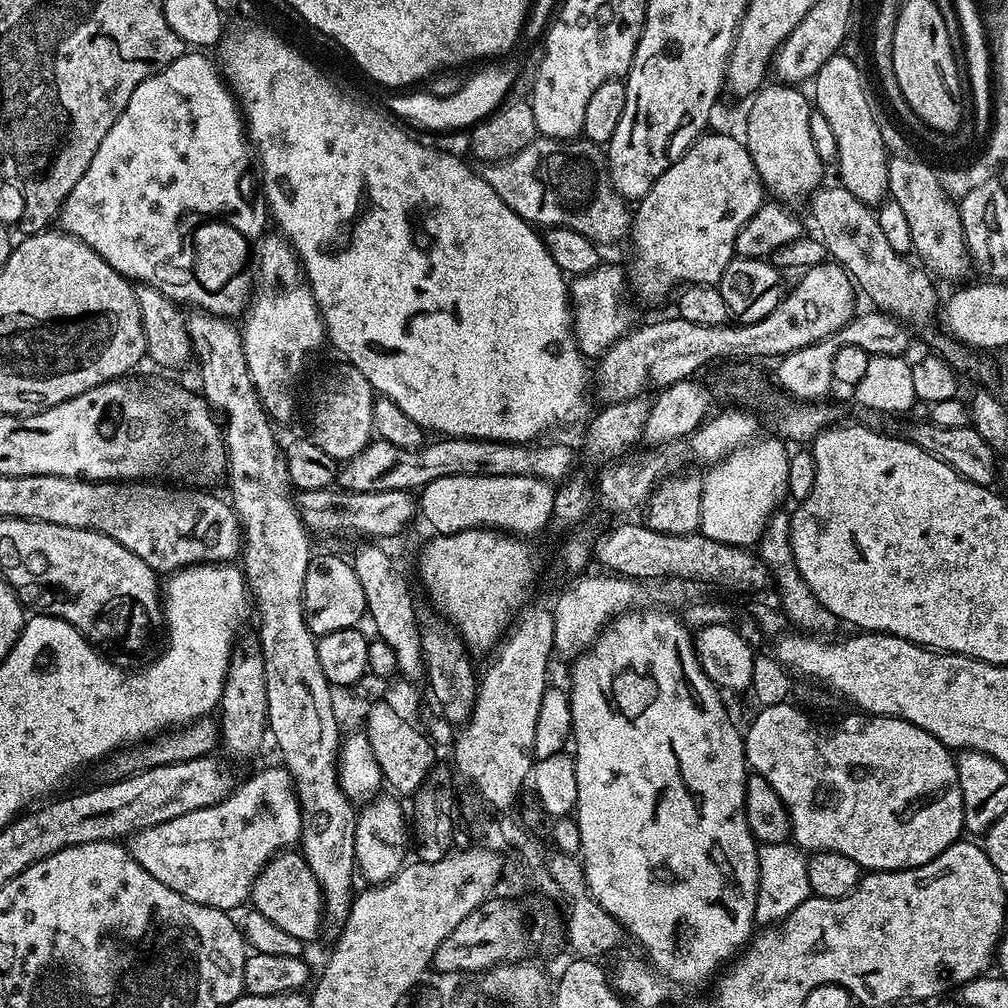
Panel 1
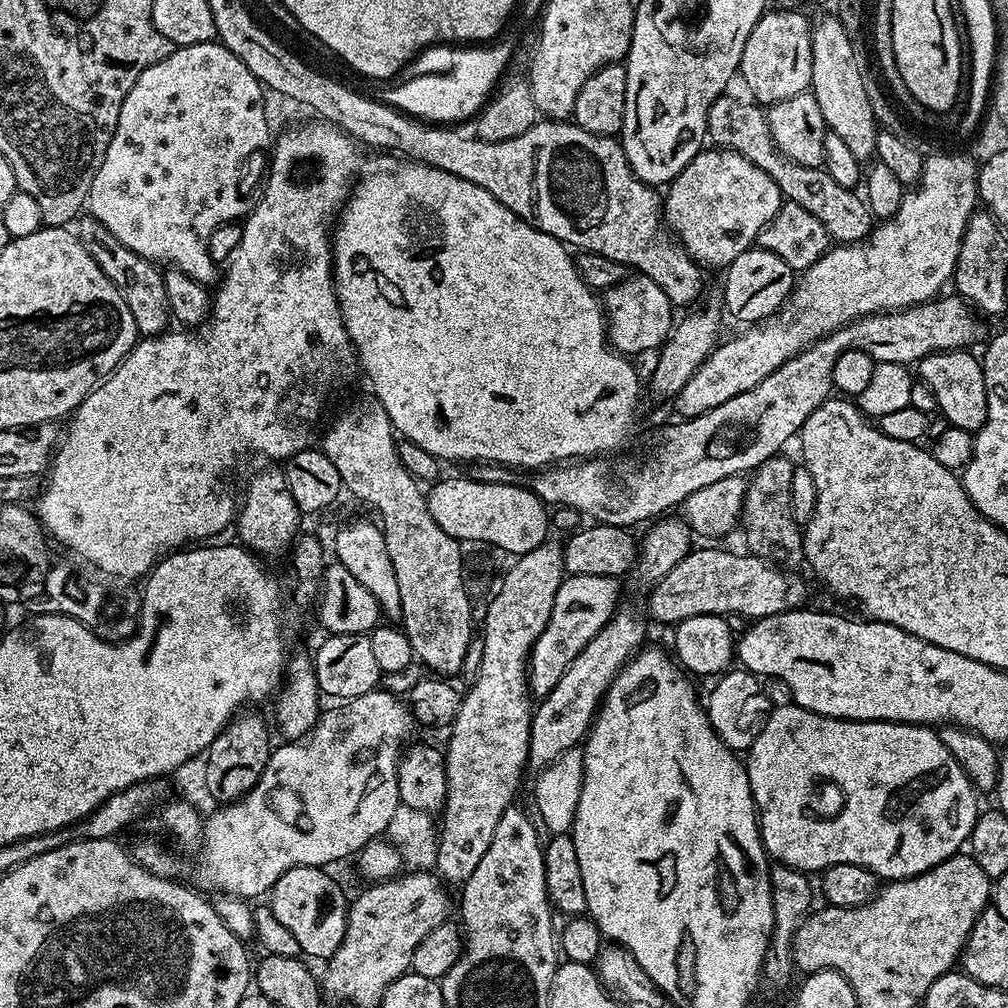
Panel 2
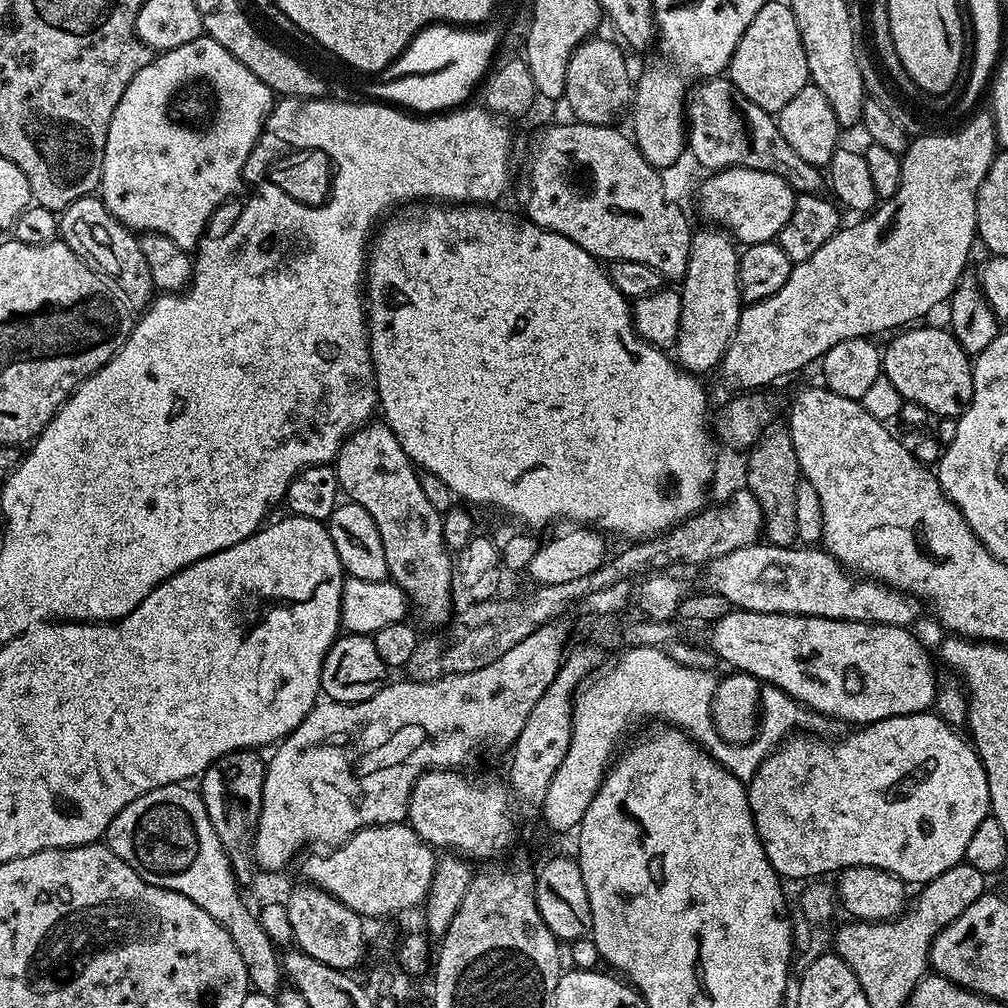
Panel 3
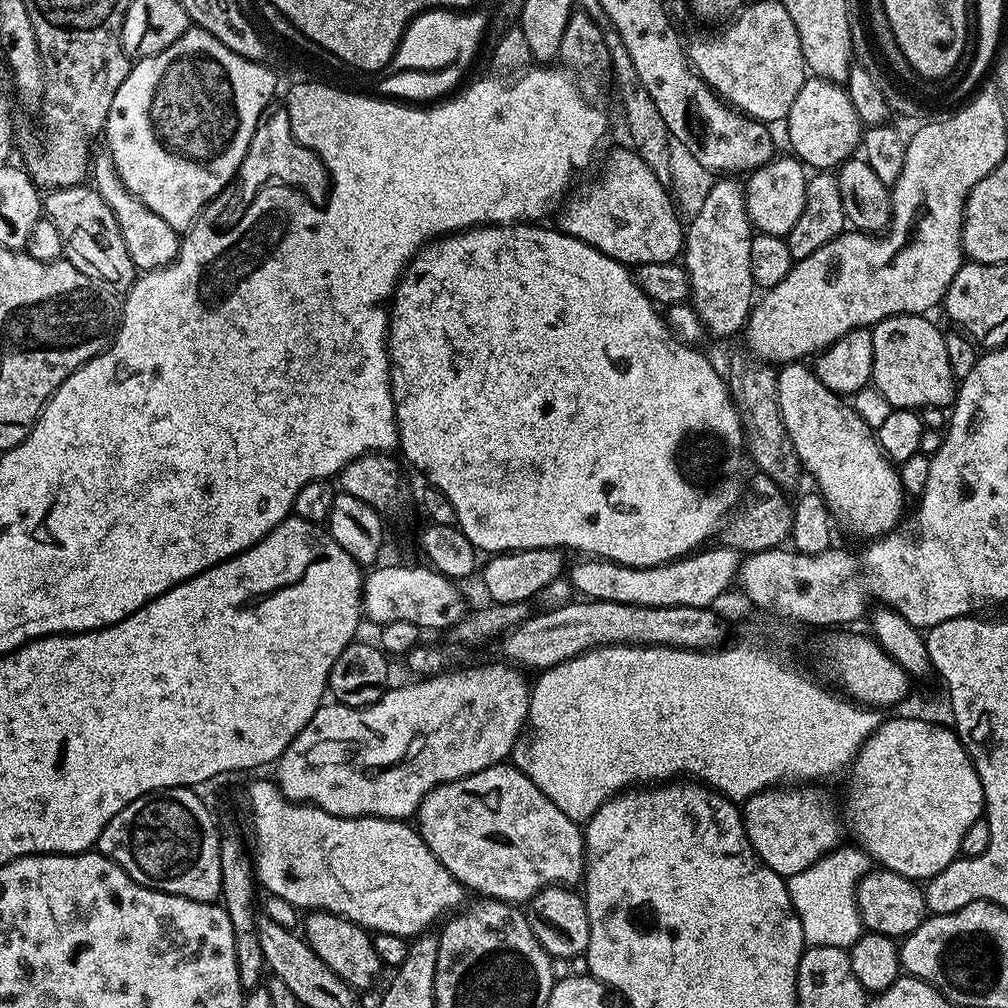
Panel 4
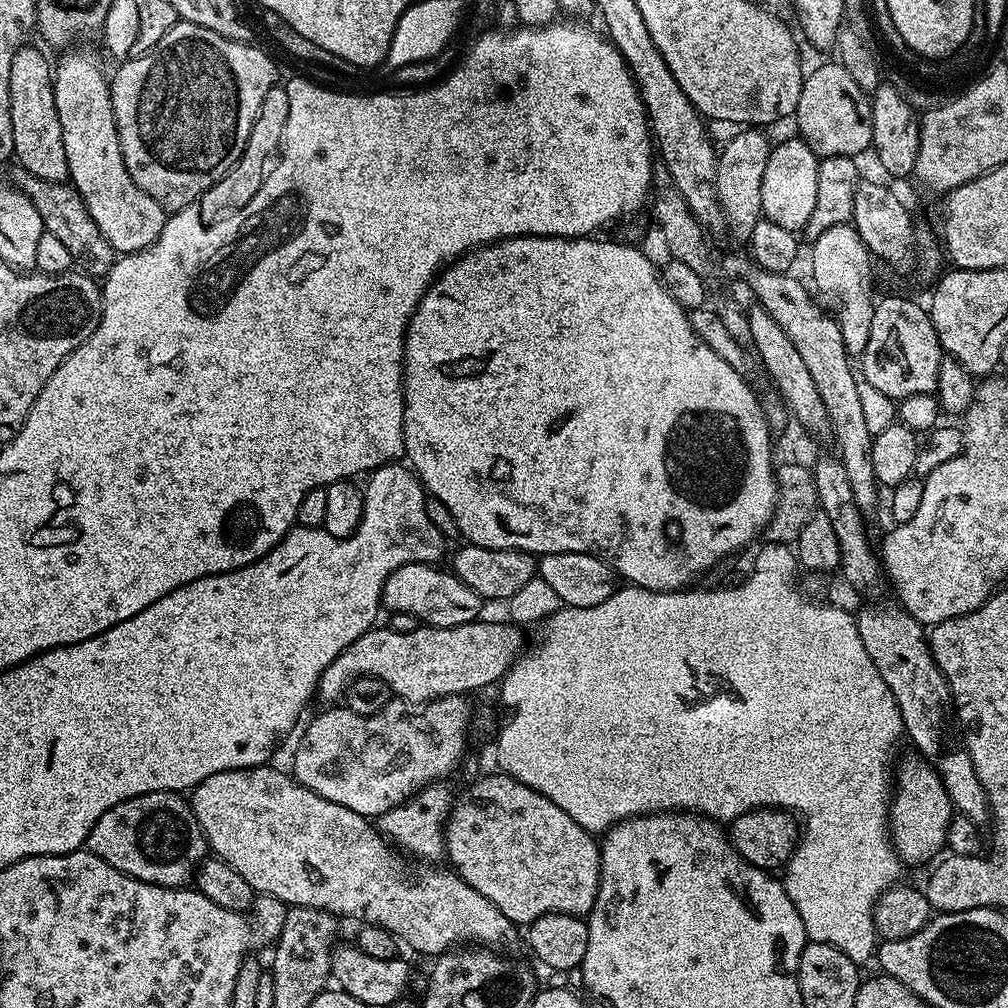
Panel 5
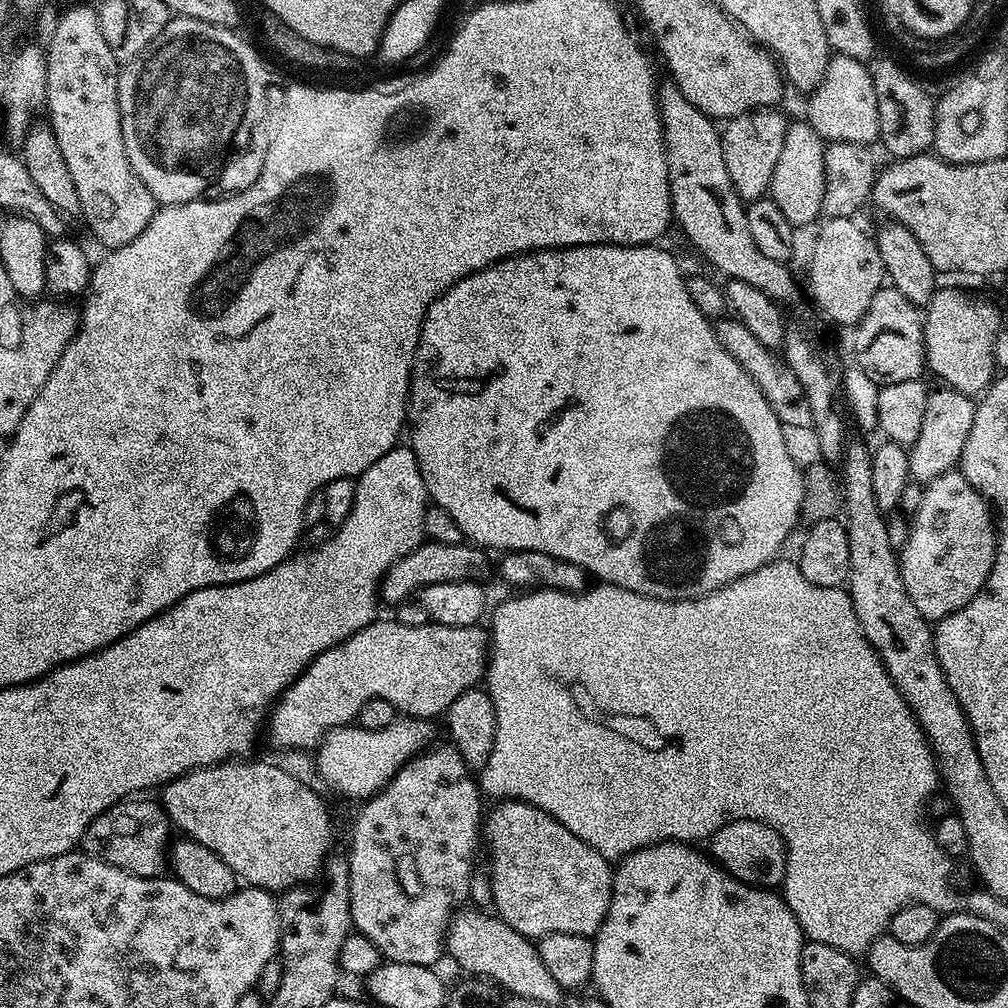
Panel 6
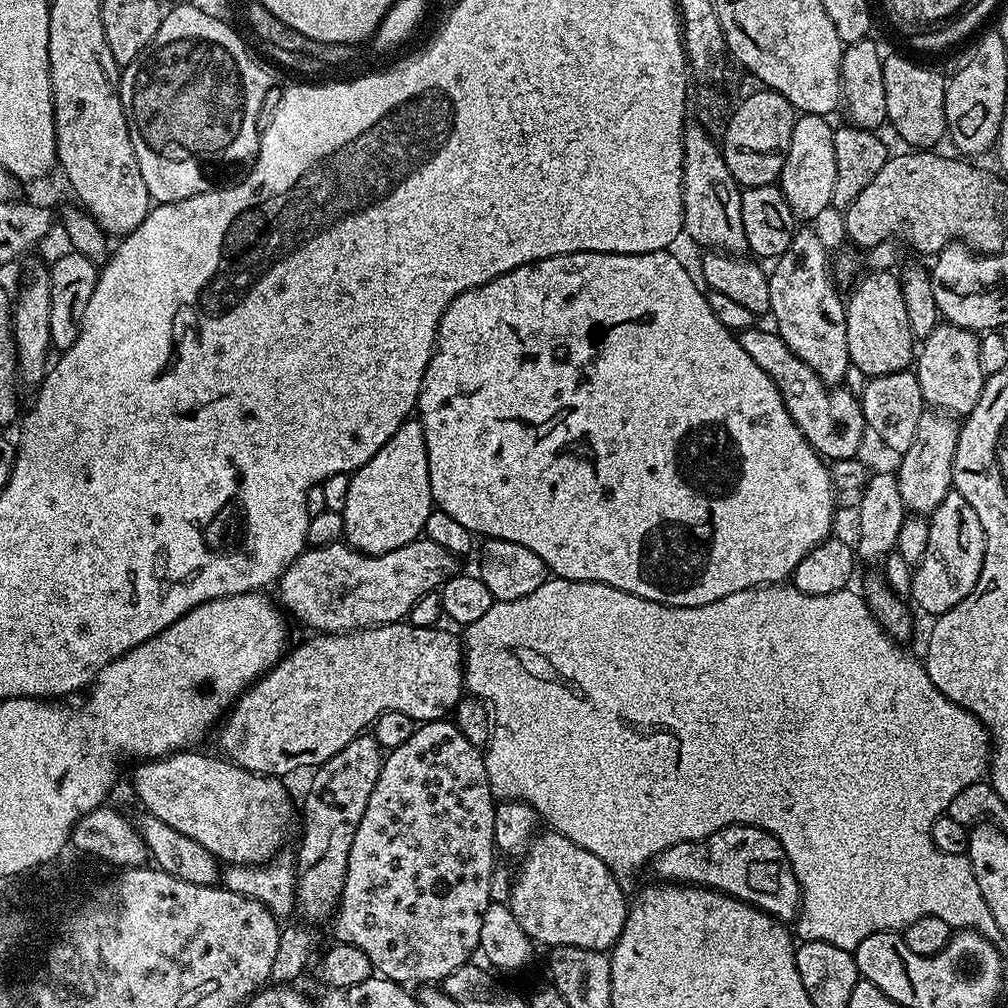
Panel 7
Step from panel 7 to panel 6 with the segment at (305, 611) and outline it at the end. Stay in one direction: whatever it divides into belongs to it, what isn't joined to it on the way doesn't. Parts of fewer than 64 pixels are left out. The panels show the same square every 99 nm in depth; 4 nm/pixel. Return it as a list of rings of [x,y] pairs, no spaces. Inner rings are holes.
[[[425,542],[419,544],[413,552],[406,554],[399,562],[388,569],[382,581],[382,596],[392,606],[403,604],[417,590],[426,584],[454,582],[455,580],[483,581],[488,572],[489,553],[472,542],[463,544],[443,544],[442,542]]]

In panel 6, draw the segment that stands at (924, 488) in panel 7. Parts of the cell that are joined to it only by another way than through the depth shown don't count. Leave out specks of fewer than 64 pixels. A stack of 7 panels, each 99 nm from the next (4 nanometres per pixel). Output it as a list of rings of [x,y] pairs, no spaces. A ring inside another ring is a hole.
[[[947,386],[933,387],[926,398],[926,415],[922,417],[922,430],[918,438],[908,448],[908,474],[917,485],[928,484],[934,478],[953,471],[960,463],[960,455],[966,446],[966,438],[970,434],[970,426],[974,426],[974,414],[976,413],[977,401],[971,396],[962,394],[958,390]]]

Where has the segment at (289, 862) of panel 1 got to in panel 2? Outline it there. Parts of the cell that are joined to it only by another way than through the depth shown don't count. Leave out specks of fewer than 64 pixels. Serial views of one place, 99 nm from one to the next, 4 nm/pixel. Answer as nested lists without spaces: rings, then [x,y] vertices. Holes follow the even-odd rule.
[[[294,866],[276,880],[270,893],[274,917],[294,934],[301,953],[305,957],[313,956],[319,962],[327,961],[342,944],[350,903],[349,897],[344,897],[343,890],[336,885],[335,878],[328,872],[331,871],[323,867]]]

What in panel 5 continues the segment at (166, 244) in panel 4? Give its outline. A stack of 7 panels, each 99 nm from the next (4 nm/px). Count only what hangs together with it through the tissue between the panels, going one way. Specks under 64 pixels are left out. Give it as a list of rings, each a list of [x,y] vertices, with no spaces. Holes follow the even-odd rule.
[[[64,52],[52,69],[54,106],[62,122],[62,146],[66,150],[68,180],[78,190],[90,218],[110,242],[113,253],[137,252],[150,246],[164,229],[166,209],[134,178],[130,178],[120,145],[120,129],[112,109],[109,77],[88,52]]]

